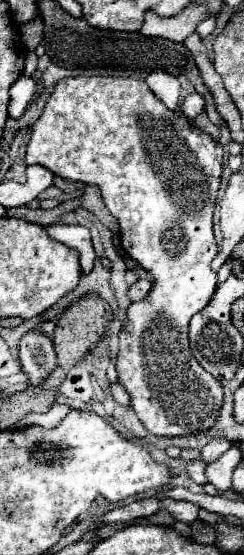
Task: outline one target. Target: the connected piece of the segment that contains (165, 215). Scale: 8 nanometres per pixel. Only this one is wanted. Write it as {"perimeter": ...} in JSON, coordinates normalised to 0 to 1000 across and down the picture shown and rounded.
{"perimeter":[[[320,137],[254,141],[164,213],[131,227],[98,295],[189,299],[246,321],[393,332],[434,375],[492,404],[508,454],[598,483],[639,505],[582,544],[525,555],[525,577],[492,598],[475,670],[492,692],[541,714],[541,735],[590,771],[631,786],[787,786],[861,775],[918,724],[910,692],[869,681],[787,641],[770,623],[770,580],[820,562],[885,523],[885,490],[861,483],[893,458],[869,422],[869,382],[918,306],[910,263],[738,202],[689,198],[574,141]]]}

